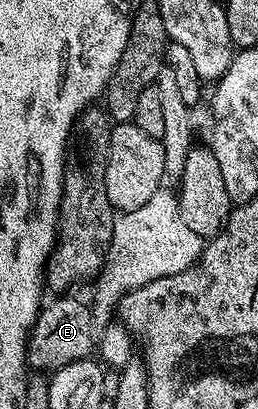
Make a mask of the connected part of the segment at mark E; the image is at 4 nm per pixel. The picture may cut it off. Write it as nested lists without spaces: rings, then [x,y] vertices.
[[[57,296],[54,302],[46,301],[41,307],[32,330],[29,332],[29,340],[27,343],[27,362],[34,371],[52,372],[63,368],[72,362],[84,362],[94,353],[95,350],[95,327],[93,325],[90,307],[80,302],[77,298],[69,298],[73,296]]]

